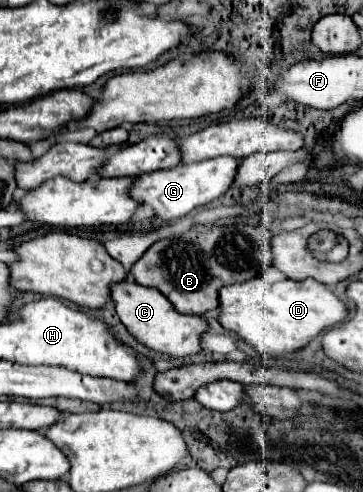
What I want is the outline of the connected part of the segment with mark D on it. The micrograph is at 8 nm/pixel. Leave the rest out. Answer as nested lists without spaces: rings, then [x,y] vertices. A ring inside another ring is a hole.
[[[261,275],[251,281],[227,285],[219,291],[219,323],[251,343],[263,355],[283,355],[305,347],[315,335],[341,323],[347,317],[347,307],[333,291],[315,279],[293,281],[285,279],[269,283]]]

